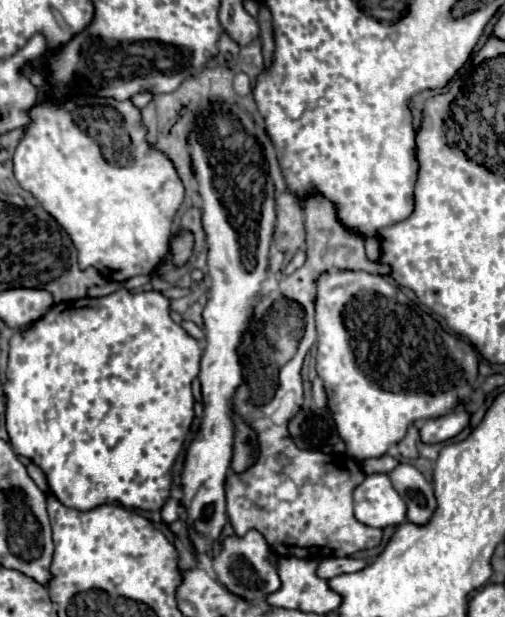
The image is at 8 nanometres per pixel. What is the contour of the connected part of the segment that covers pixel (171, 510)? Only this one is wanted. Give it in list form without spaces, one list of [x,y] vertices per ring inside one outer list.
[[[168,498],[166,504],[164,504],[164,508],[162,508],[162,520],[164,520],[166,524],[170,524],[170,522],[174,522],[174,520],[180,518],[182,510],[184,510],[184,508],[180,506],[178,498]]]

